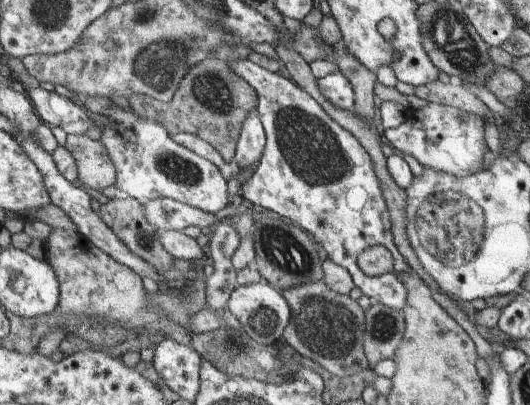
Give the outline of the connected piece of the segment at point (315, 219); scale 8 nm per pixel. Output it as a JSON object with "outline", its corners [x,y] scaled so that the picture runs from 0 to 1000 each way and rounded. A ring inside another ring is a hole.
{"outline":[[[468,143],[432,153],[436,173],[460,193],[487,227],[487,269],[502,321],[504,356],[496,390],[474,430],[474,440],[457,449],[451,484],[466,489],[477,504],[513,519],[534,538],[547,538],[587,575],[617,622],[617,637],[632,652],[664,672],[668,699],[702,748],[762,770],[770,751],[770,711],[764,706],[764,677],[774,674],[774,652],[749,612],[740,565],[740,533],[725,481],[721,449],[709,427],[702,380],[689,358],[643,304],[638,304],[598,252],[596,242],[553,200],[538,178],[517,180]],[[723,605],[743,627],[745,667],[715,681],[696,681],[677,657],[677,630],[694,612]]]}

